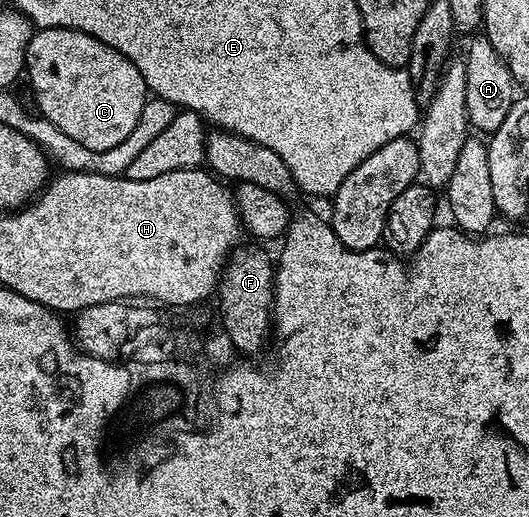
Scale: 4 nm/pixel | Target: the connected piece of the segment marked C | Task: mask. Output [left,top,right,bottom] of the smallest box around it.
[25,28,149,152]

